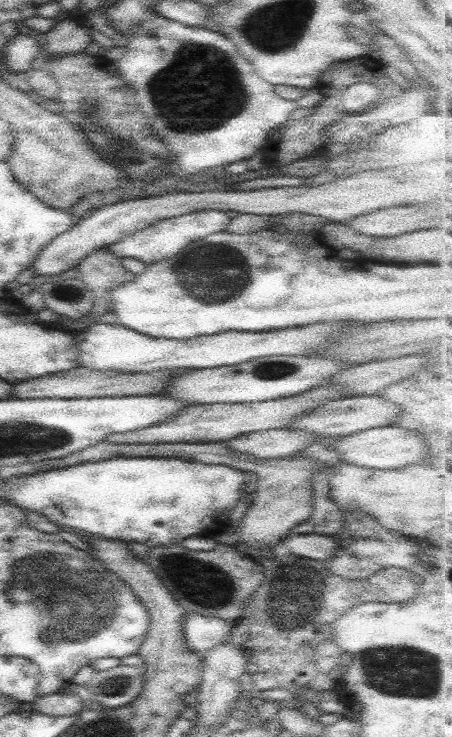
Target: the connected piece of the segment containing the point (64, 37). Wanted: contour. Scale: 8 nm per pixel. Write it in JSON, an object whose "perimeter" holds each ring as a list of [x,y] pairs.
{"perimeter":[[[74,20],[59,21],[47,32],[46,51],[50,57],[61,57],[78,54],[88,48],[94,41],[90,29],[74,22]]]}

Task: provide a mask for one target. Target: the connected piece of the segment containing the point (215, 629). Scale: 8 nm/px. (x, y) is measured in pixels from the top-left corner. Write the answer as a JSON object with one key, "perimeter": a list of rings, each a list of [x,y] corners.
{"perimeter":[[[187,612],[183,631],[187,643],[199,654],[206,655],[218,644],[226,642],[232,634],[233,623],[217,617],[206,617]]]}

